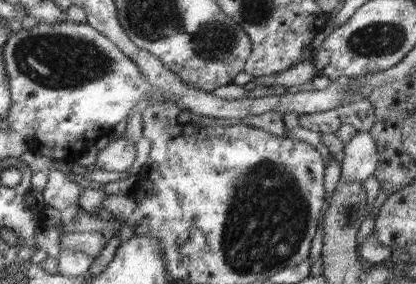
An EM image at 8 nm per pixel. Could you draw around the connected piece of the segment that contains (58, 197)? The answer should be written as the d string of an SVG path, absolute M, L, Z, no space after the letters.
M55 166L47 174L47 185L43 189L42 199L45 206L54 207L62 212L68 207L79 204L80 192L82 192L82 187L72 181L70 173L56 170Z

